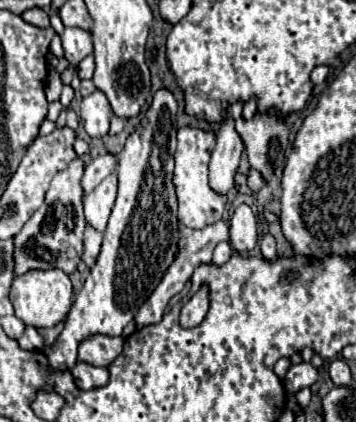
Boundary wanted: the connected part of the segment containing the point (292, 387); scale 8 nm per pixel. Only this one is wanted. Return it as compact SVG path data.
M301 362L301 364L293 364L289 368L283 384L285 384L285 388L287 388L289 394L297 394L301 388L309 388L311 384L315 384L317 376L319 374L317 374L317 370L311 364Z

